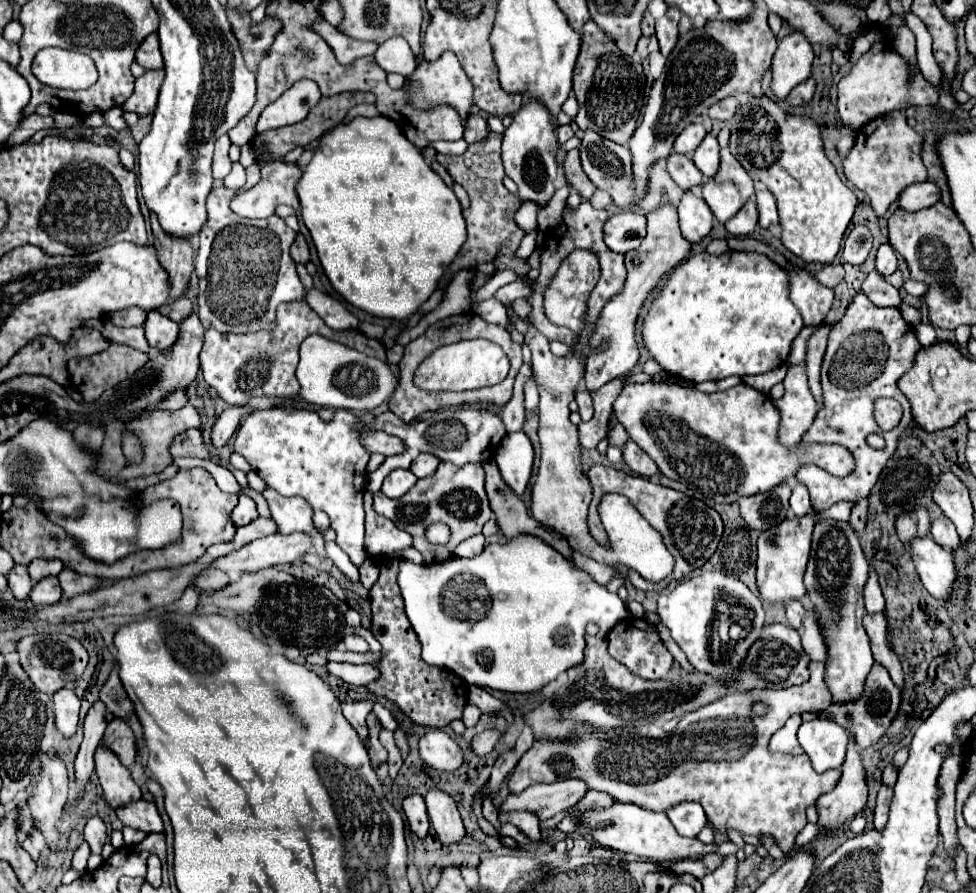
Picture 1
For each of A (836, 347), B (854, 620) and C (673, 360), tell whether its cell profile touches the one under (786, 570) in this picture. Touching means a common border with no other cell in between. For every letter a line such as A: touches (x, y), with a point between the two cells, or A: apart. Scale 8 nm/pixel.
A: touches (831, 505)
B: touches (810, 548)
C: apart

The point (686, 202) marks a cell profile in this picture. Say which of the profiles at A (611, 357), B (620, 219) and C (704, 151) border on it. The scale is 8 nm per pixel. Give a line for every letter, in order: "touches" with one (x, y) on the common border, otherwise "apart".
A: touches (679, 227)
B: apart
C: apart

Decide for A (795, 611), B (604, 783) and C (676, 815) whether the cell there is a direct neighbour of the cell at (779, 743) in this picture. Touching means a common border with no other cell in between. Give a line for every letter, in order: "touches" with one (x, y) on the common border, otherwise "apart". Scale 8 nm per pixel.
A: apart
B: touches (775, 733)
C: apart

